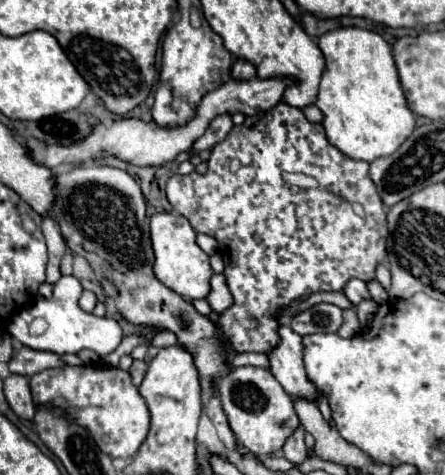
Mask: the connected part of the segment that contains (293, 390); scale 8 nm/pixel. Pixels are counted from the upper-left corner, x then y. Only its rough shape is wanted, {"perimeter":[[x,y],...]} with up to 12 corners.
{"perimeter":[[278,327],[266,353],[270,373],[292,399],[316,401],[304,373],[302,337]]}

